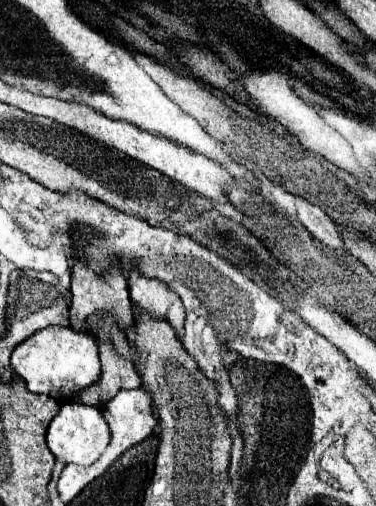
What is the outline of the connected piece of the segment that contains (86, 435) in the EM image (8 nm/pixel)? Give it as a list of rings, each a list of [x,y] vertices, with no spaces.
[[[77,402],[63,404],[47,430],[47,446],[57,458],[57,462],[61,464],[79,464],[79,466],[93,464],[101,456],[101,452],[107,448],[109,440],[111,440],[111,432],[101,410],[93,406],[77,404]]]

